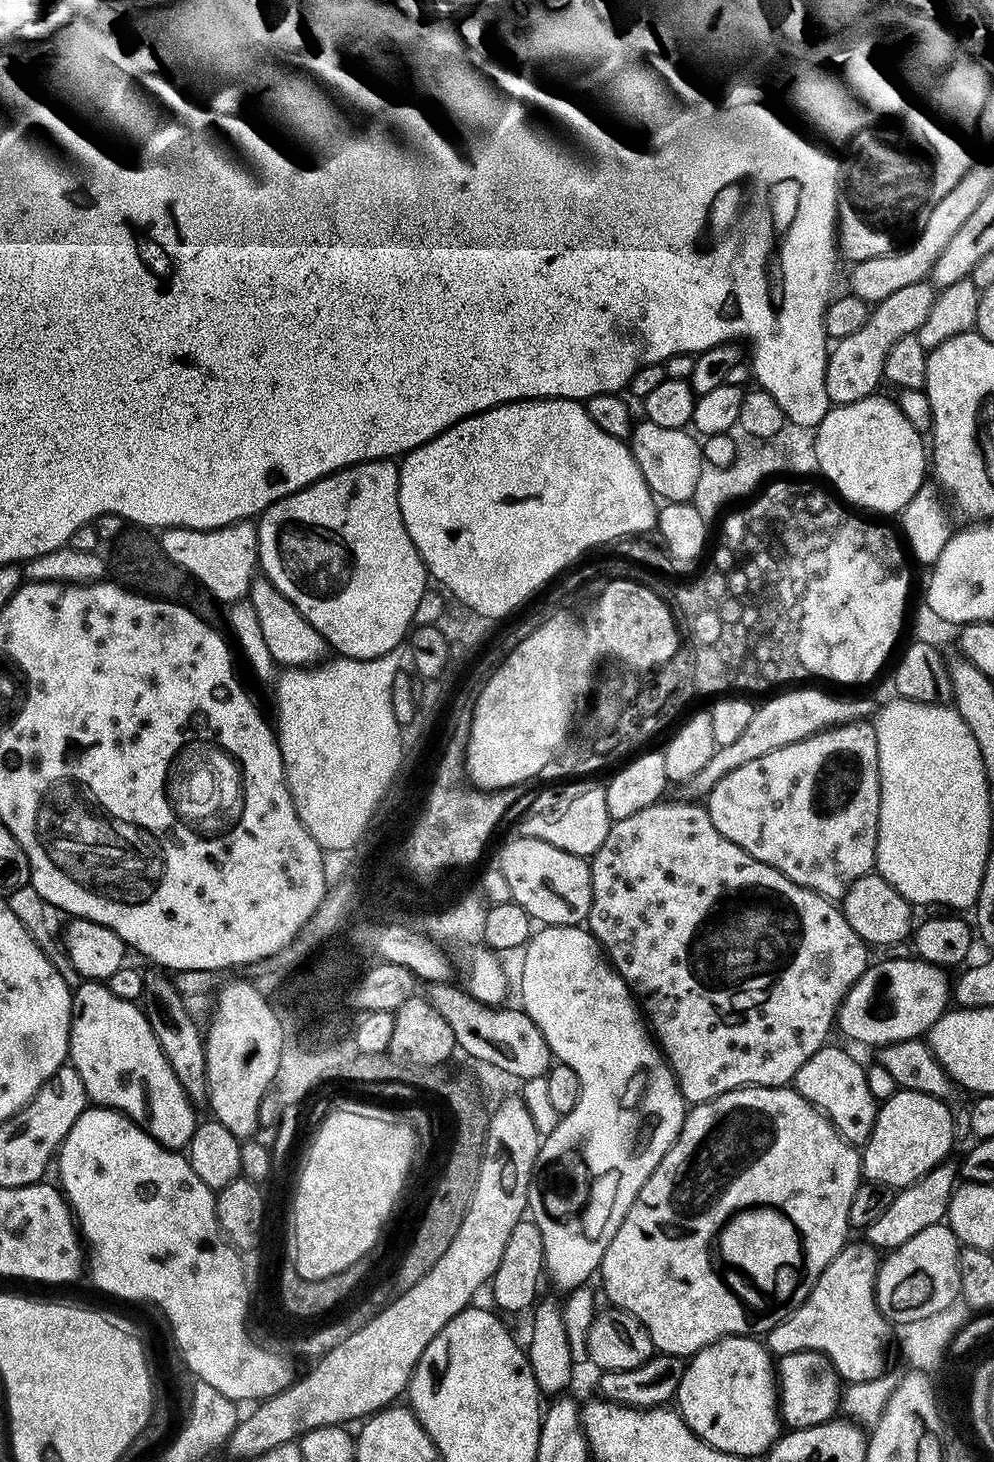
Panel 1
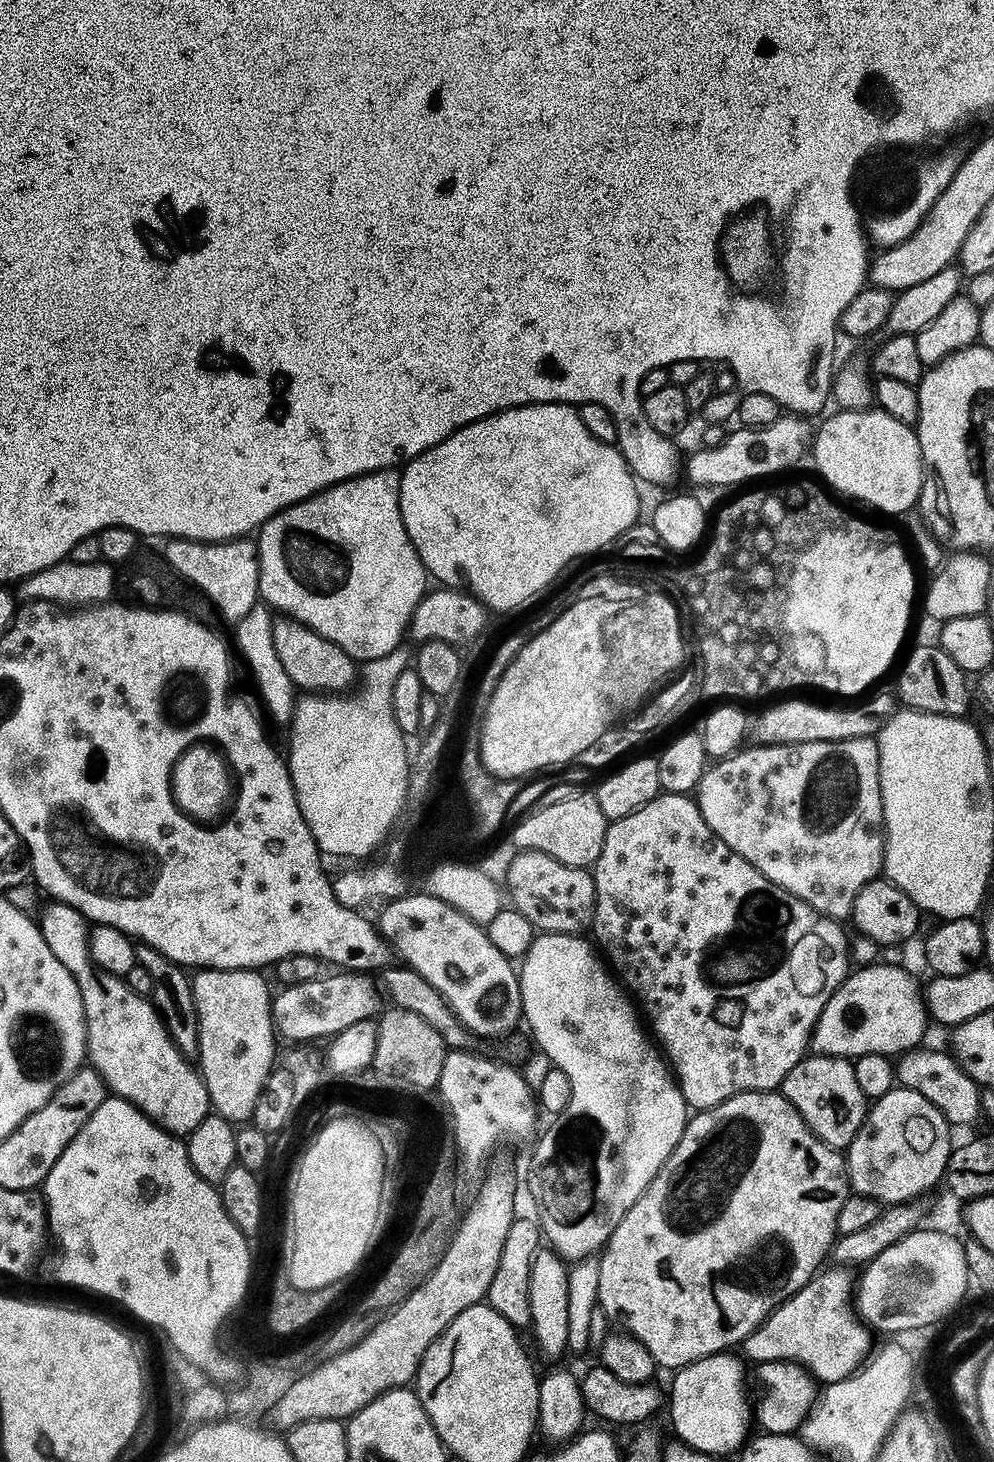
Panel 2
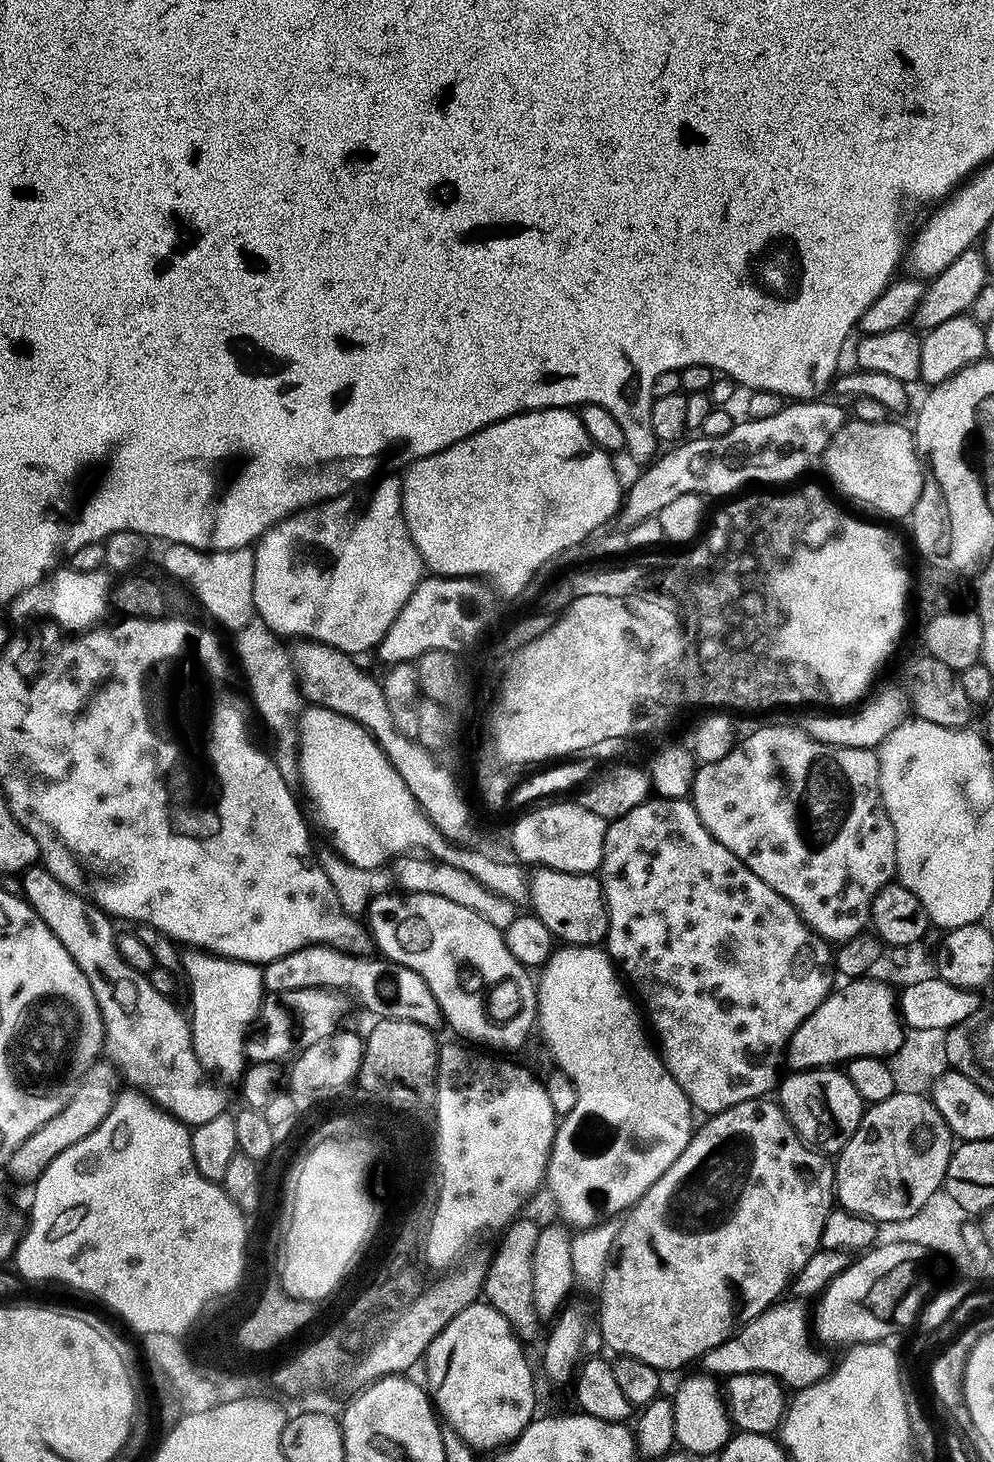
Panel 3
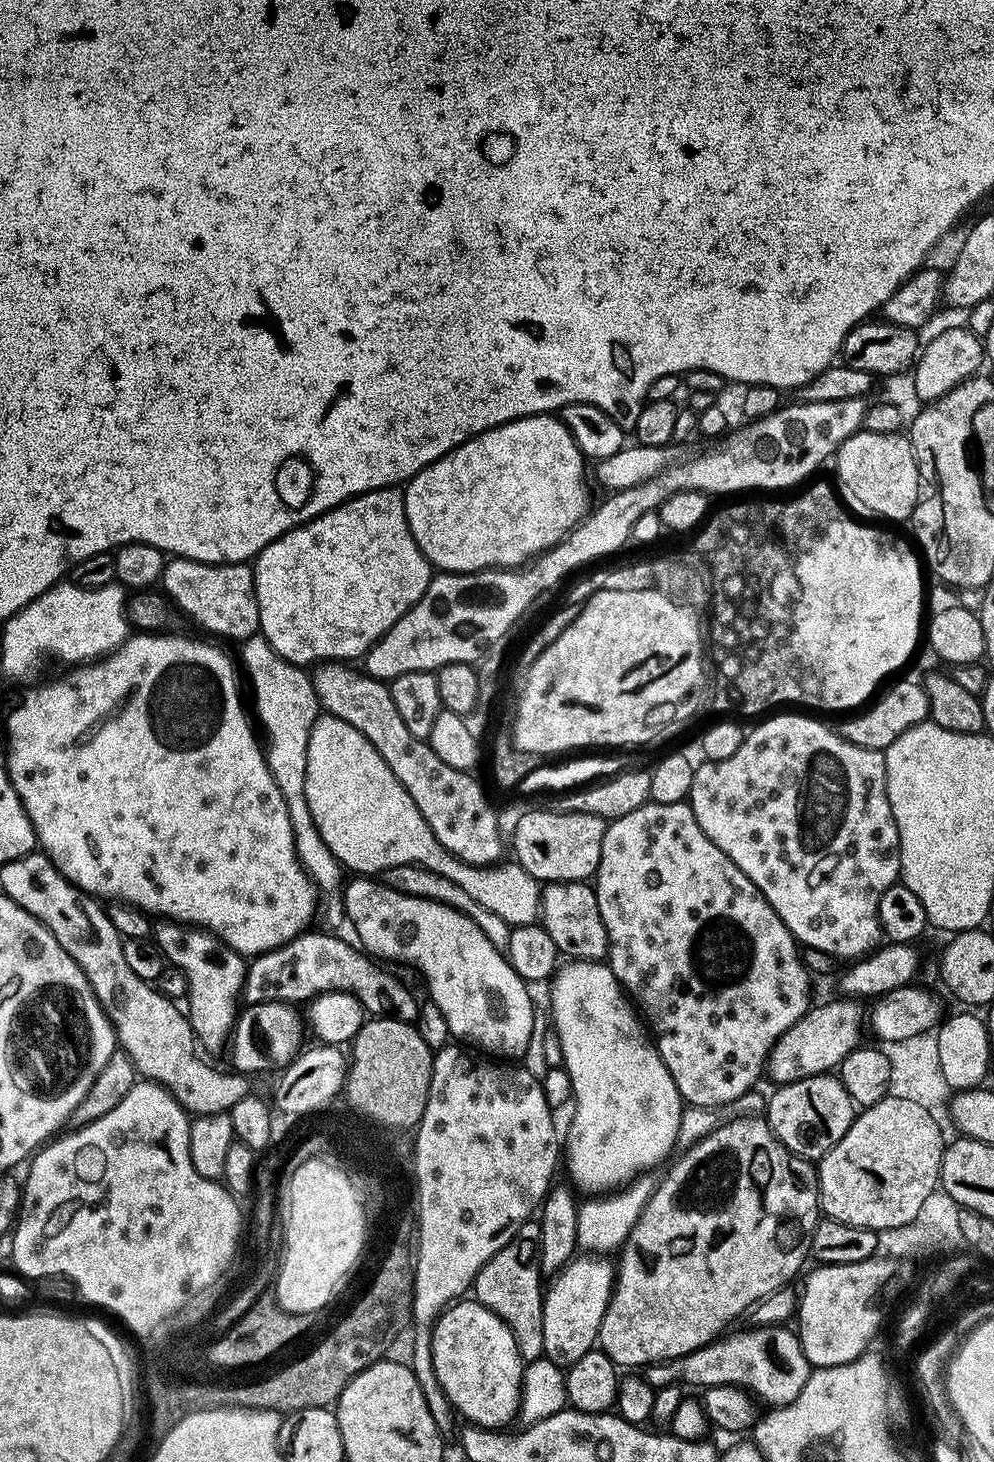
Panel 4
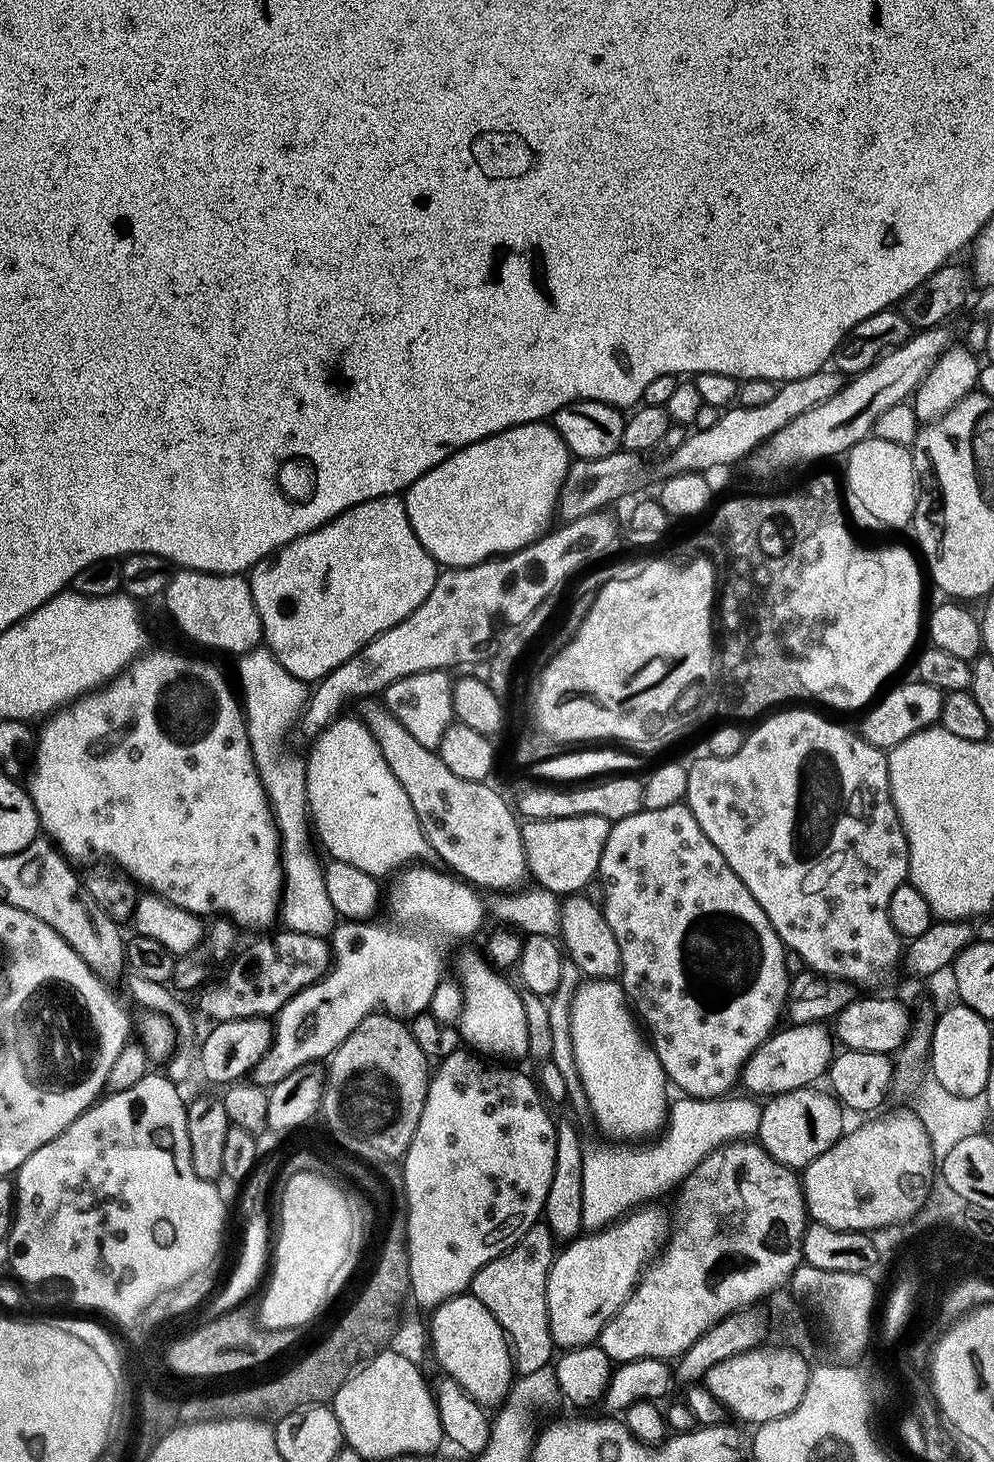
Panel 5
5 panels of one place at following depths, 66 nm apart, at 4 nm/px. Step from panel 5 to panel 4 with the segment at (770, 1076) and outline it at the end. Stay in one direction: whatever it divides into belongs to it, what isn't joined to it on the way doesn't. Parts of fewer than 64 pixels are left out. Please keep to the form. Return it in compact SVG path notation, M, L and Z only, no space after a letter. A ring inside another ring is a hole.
M837 998L832 1002L819 1003L811 1007L803 1018L794 1022L788 1032L783 1032L776 1040L775 1046L768 1054L766 1072L772 1075L773 1085L789 1084L805 1080L811 1076L822 1076L836 1067L845 1059L860 1043L860 1008L859 1001L854 998Z

